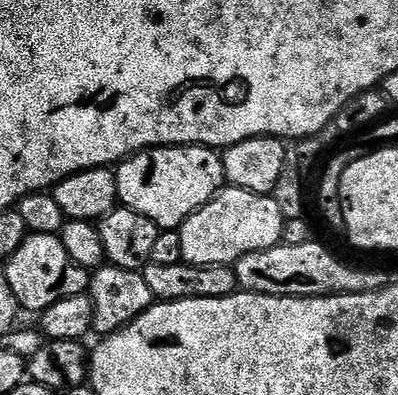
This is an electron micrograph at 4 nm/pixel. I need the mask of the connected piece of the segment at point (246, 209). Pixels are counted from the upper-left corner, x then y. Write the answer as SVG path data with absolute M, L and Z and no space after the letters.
M225 187L180 226L182 255L189 265L235 266L242 255L281 244L285 220L275 196Z

